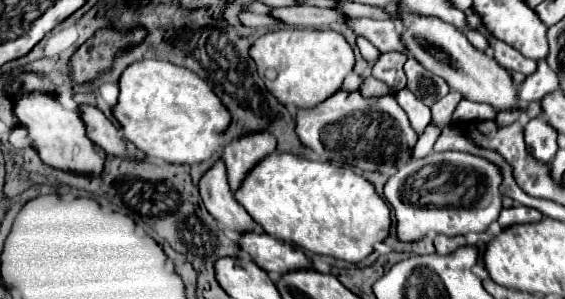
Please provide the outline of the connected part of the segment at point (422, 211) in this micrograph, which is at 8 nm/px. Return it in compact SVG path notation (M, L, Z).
M443 151L429 153L423 159L413 159L409 165L403 165L397 175L393 175L385 183L385 199L395 209L397 219L397 237L401 241L417 241L429 233L443 235L467 235L467 233L483 233L493 221L497 221L501 205L501 169L485 157L477 157L463 151Z

